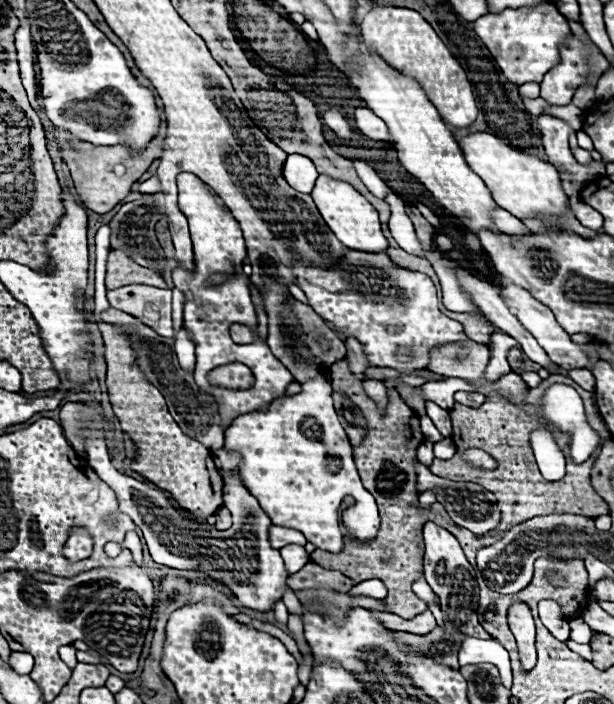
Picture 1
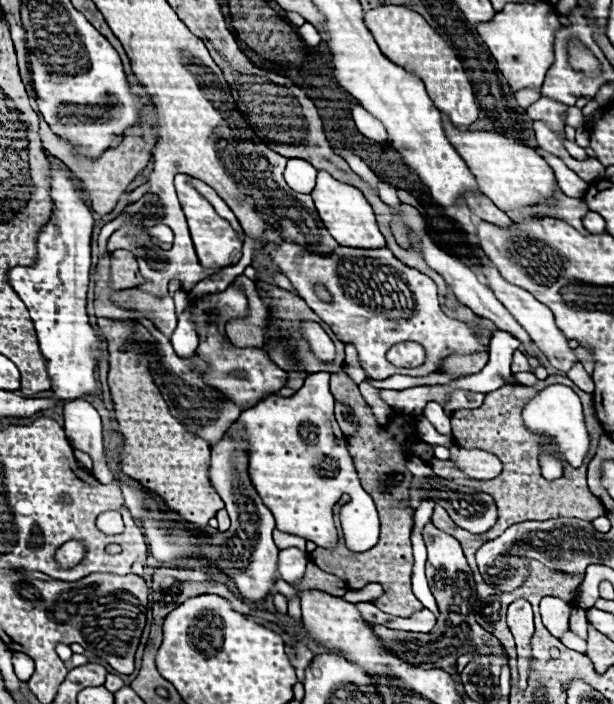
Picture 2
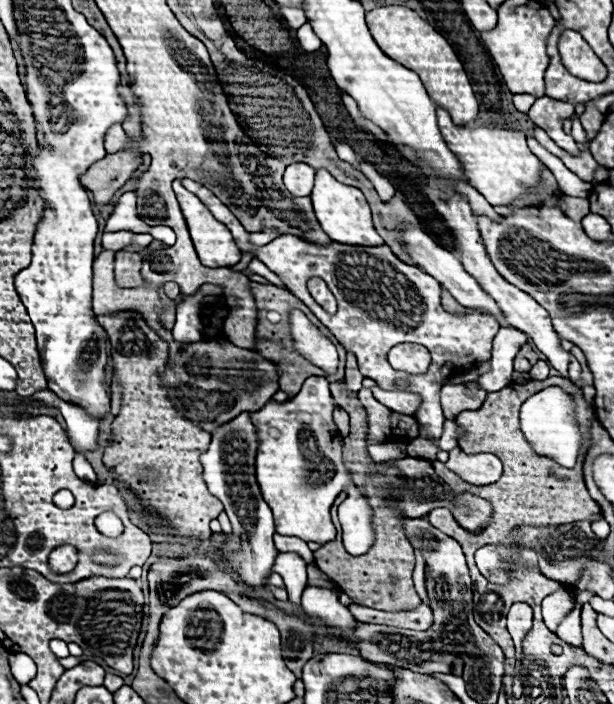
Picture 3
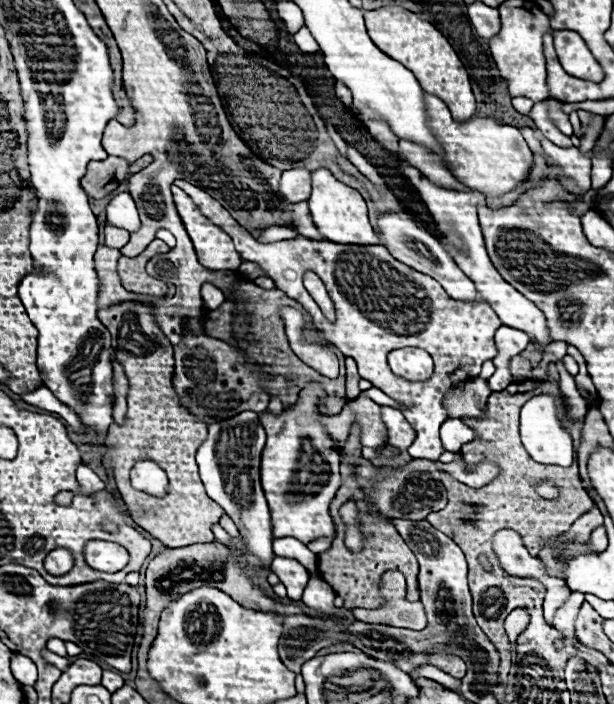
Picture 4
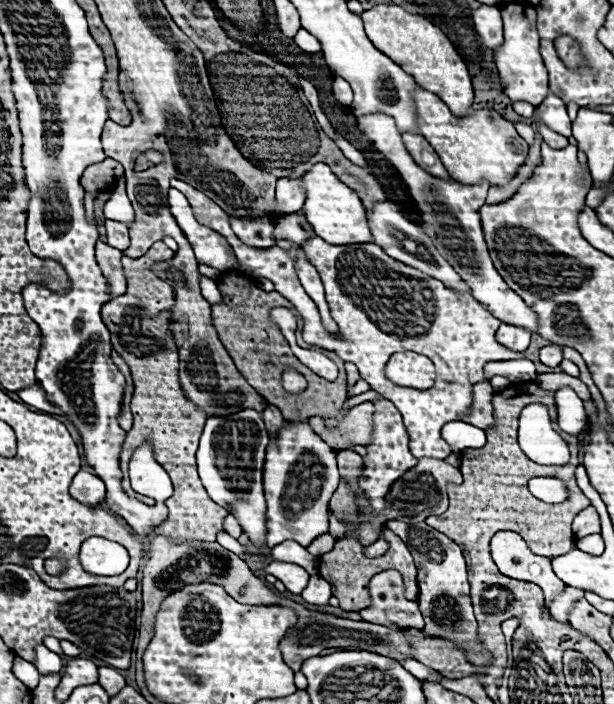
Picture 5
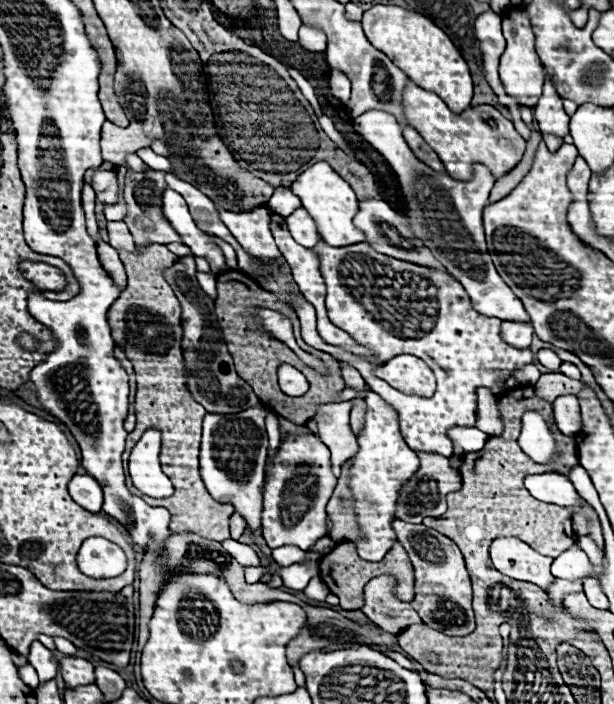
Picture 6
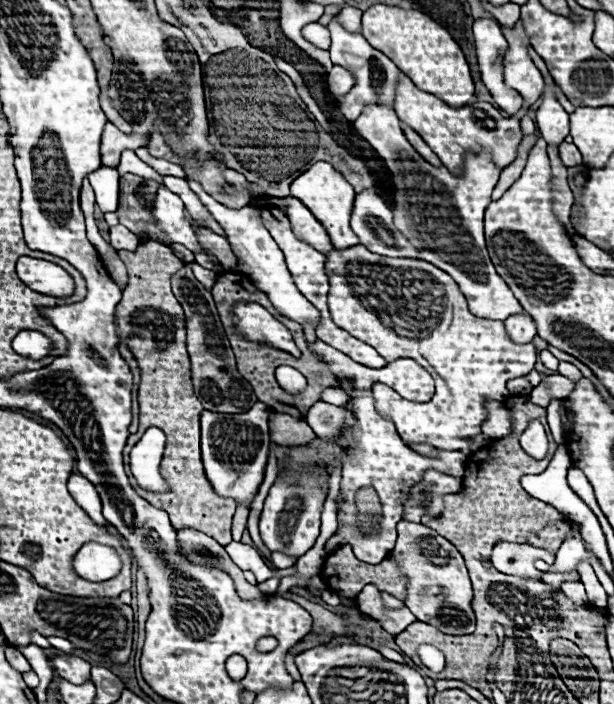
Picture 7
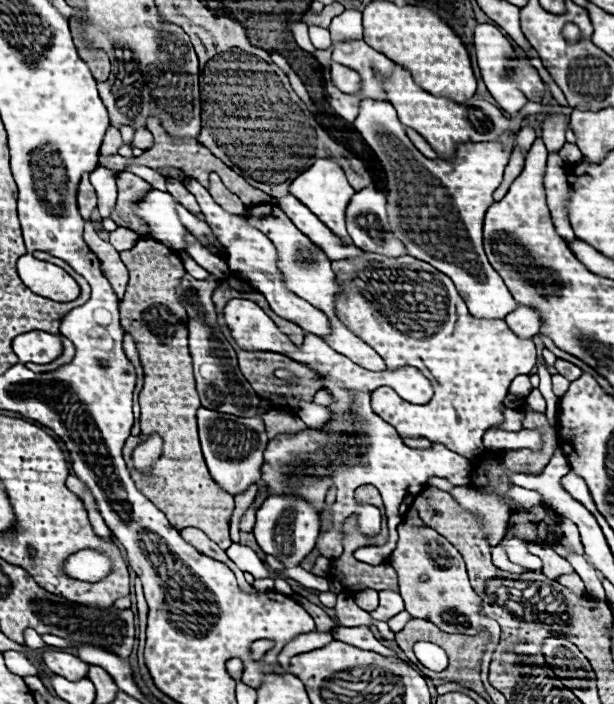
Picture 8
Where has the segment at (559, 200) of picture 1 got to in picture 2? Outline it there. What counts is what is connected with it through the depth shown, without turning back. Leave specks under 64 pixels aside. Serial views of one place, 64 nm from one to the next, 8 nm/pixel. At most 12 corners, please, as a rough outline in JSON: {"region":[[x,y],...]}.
{"region":[[462,130],[446,138],[500,210],[552,196],[554,174],[522,140]]}

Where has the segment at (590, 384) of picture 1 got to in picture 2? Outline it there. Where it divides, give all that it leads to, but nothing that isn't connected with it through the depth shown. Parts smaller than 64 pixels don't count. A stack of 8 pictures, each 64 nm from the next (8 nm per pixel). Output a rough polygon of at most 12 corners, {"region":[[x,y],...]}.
{"region":[[580,362],[566,372],[576,386],[588,394],[594,392],[594,382]]}

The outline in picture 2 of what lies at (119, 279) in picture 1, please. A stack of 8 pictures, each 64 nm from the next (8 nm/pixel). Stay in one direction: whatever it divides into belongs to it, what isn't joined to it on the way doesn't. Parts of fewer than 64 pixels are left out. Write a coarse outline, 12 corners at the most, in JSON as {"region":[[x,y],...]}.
{"region":[[128,250],[110,256],[110,286],[140,286],[136,256]]}

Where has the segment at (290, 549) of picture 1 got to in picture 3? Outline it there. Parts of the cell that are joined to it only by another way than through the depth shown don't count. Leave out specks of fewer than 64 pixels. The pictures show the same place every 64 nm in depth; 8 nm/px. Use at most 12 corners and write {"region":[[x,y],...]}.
{"region":[[294,552],[278,553],[272,570],[284,578],[290,602],[300,606],[307,565]]}

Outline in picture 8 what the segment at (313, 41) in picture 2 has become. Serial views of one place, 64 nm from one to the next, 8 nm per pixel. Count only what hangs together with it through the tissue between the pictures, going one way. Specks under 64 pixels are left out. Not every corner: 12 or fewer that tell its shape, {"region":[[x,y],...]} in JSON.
{"region":[[310,26],[314,48],[330,46],[330,32],[320,26]]}

